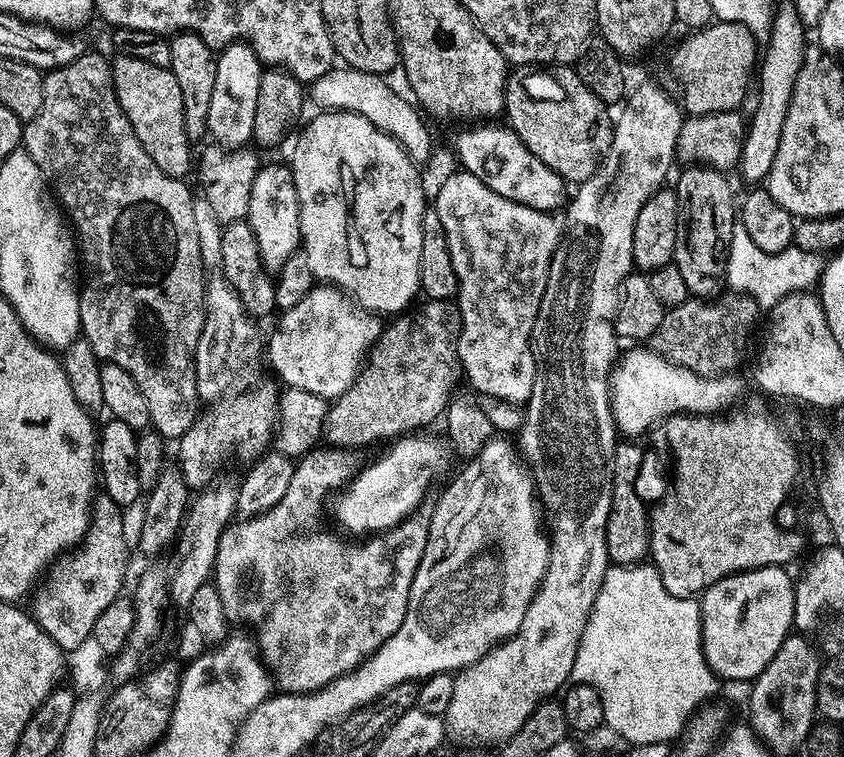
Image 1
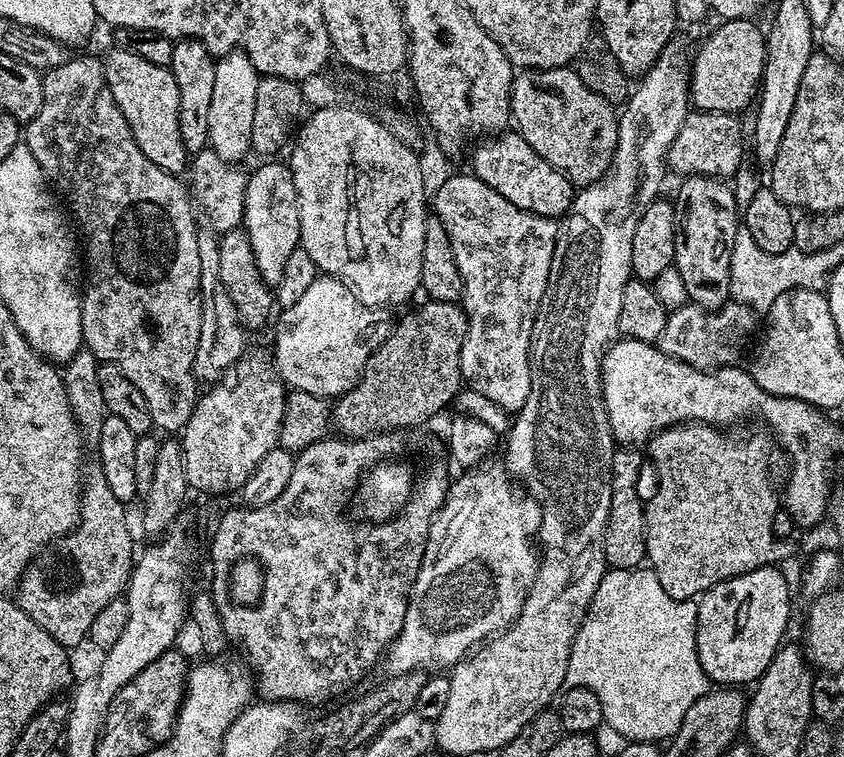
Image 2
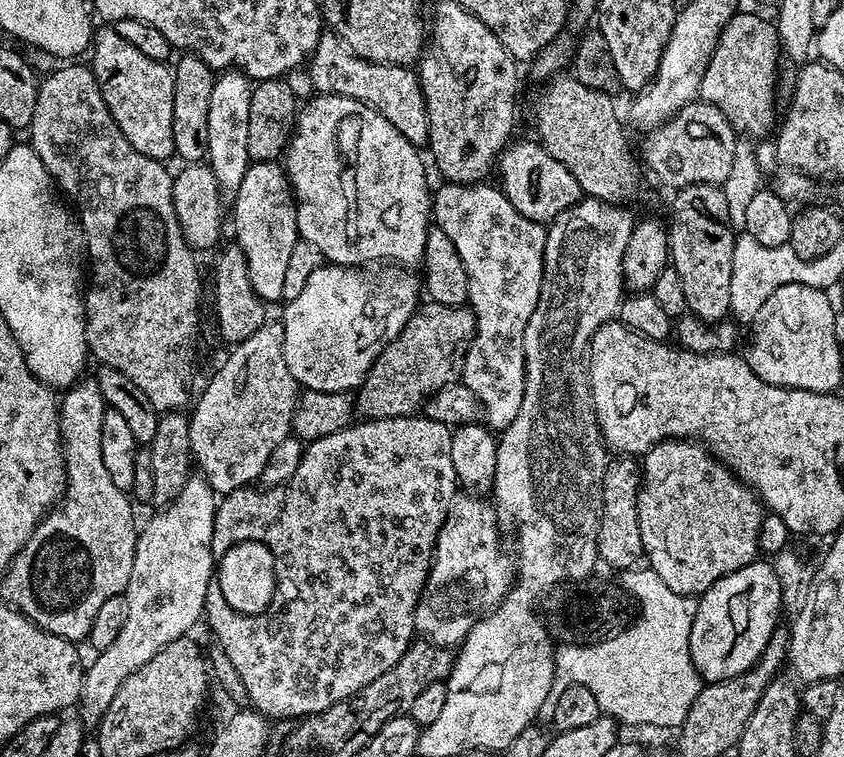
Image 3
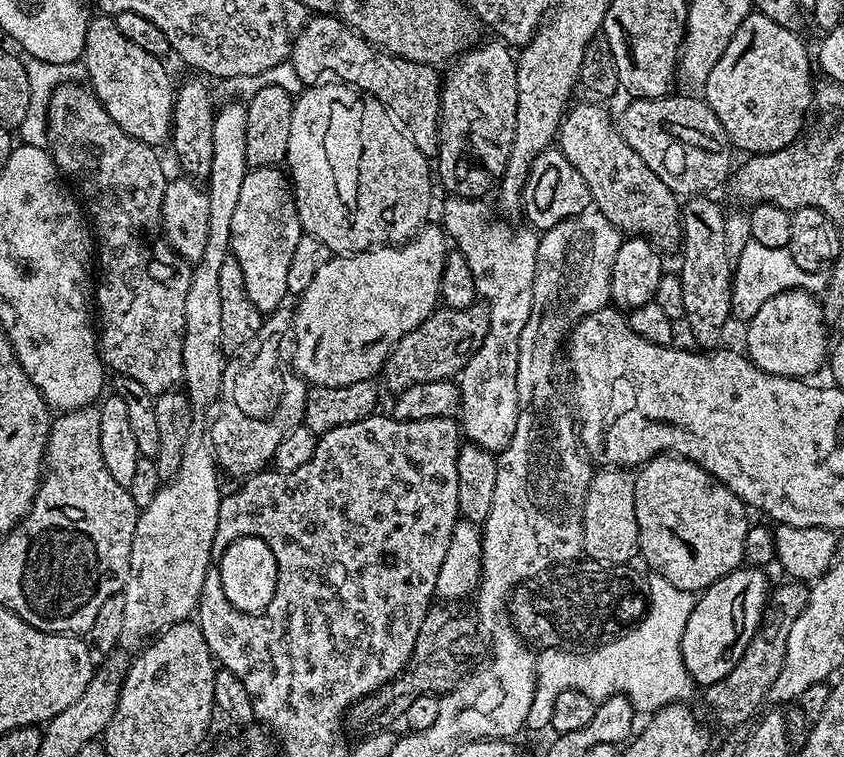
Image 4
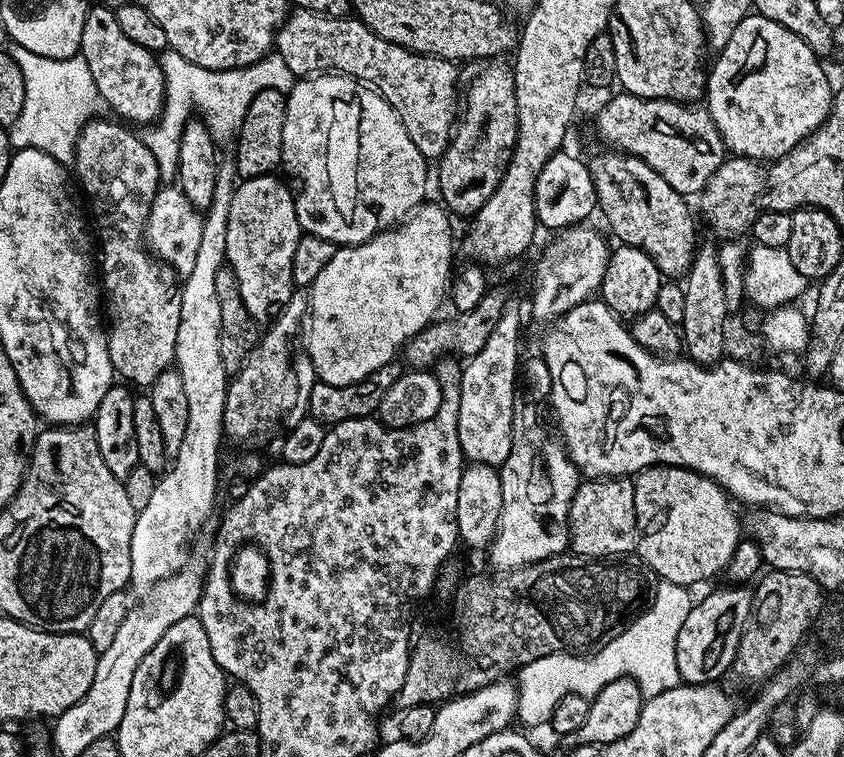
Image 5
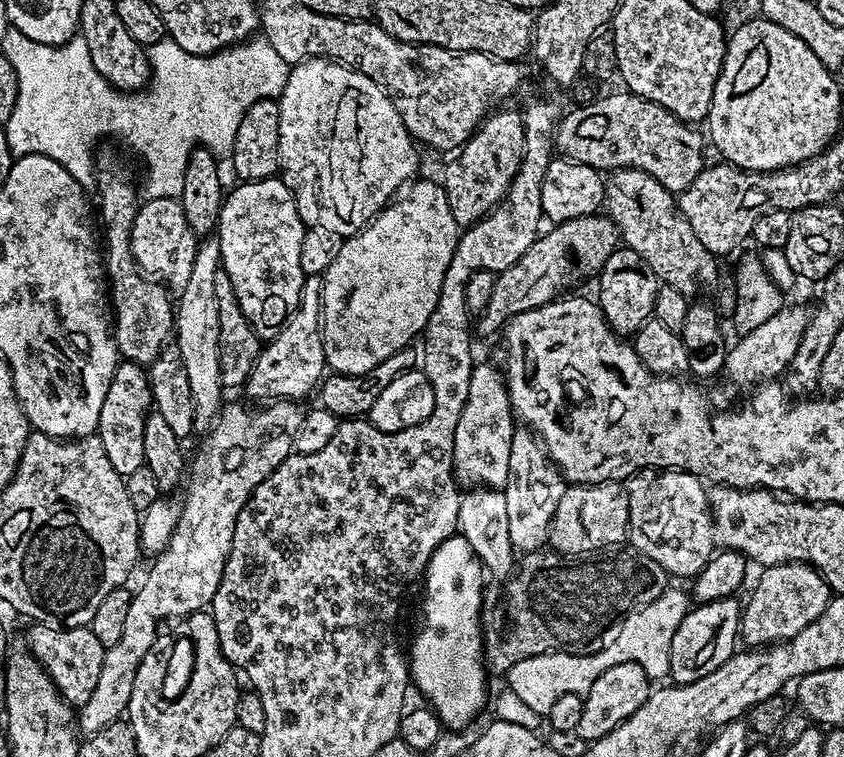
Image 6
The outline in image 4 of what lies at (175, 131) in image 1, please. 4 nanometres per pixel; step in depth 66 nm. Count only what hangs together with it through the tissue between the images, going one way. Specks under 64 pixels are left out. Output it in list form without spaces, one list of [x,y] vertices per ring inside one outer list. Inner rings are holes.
[[[96,14],[89,19],[86,30],[86,42],[84,43],[84,55],[82,68],[86,73],[87,83],[90,85],[96,97],[100,99],[101,106],[118,122],[118,126],[130,138],[134,138],[143,144],[160,146],[160,143],[169,139],[172,131],[172,101],[174,99],[174,80],[168,77],[164,69],[165,61],[154,54],[146,54],[146,50],[134,46],[118,30],[115,19],[107,14]]]

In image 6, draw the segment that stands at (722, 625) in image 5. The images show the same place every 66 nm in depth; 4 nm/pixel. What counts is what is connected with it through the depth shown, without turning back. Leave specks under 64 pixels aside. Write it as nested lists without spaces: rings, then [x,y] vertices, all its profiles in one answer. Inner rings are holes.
[[[729,598],[708,603],[697,603],[695,607],[685,614],[678,626],[678,630],[674,630],[674,642],[670,646],[670,670],[668,671],[668,676],[673,685],[698,682],[698,678],[706,678],[706,674],[718,670],[718,666],[722,666],[734,655],[738,648],[740,614],[742,611],[741,601],[738,602],[738,600]]]

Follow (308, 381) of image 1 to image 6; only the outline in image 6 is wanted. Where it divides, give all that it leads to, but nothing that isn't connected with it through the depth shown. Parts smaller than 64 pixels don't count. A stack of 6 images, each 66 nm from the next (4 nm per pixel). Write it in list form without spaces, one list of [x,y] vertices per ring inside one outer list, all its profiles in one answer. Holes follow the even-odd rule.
[[[419,180],[409,183],[406,191],[397,195],[387,208],[381,208],[365,228],[347,237],[338,250],[338,258],[330,262],[323,274],[320,311],[324,363],[333,373],[361,376],[374,370],[374,366],[386,362],[390,354],[409,347],[413,343],[411,340],[423,333],[430,314],[434,314],[442,278],[446,278],[446,266],[450,266],[450,258],[454,258],[462,228],[454,222],[454,214],[450,214],[450,202],[443,187],[437,181],[435,184],[432,180]]]

